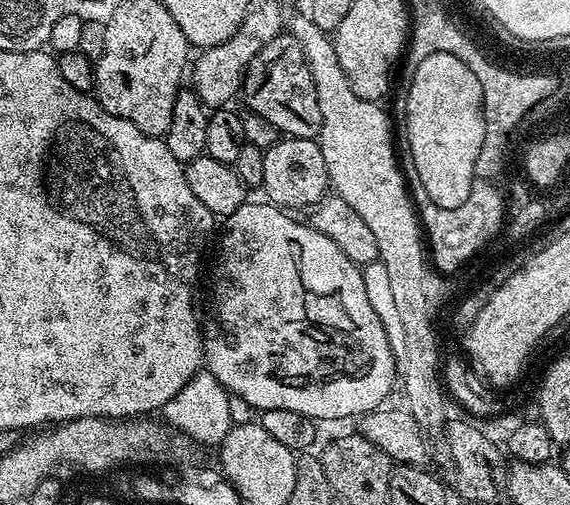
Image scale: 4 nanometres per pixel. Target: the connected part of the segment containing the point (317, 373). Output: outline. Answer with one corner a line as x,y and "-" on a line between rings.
248,200
236,212
226,219
226,231
222,234
222,243
218,246
218,259
214,262
214,319
204,332
203,355
204,362
212,376
220,382
226,391
235,399
243,398
250,406
255,406
258,412
268,409
288,409
302,413
304,417
317,420
320,418
348,417
357,419
370,410
379,409
390,393
396,390
394,356
389,347
389,335
380,324
380,316
372,309
368,301
368,292
364,292
362,270
358,263
348,260
344,252
328,236
305,221
297,222
297,217
291,216
285,209
279,208
269,201
254,202

